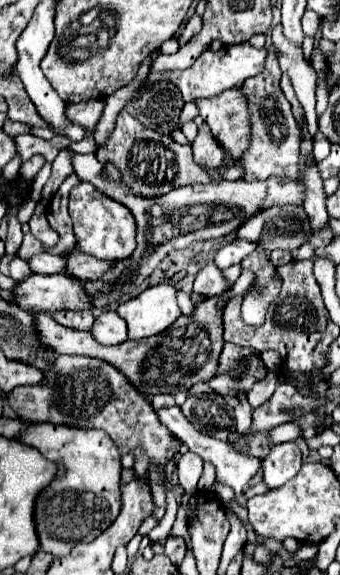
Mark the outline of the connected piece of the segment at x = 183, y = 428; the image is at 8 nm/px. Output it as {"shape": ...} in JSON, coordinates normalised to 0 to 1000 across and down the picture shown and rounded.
{"shape":[[[526,706],[462,710],[456,720],[462,720],[462,727],[474,730],[474,737],[485,737],[509,755],[521,755],[521,758],[550,772],[550,779],[556,779],[562,786],[585,790],[603,803],[621,803],[621,807],[632,810],[632,828],[638,828],[632,835],[638,835],[644,842],[679,845],[679,849],[691,852],[691,859],[697,859],[697,875],[721,883],[726,870],[715,863],[715,852],[721,852],[721,845],[738,838],[738,831],[762,821],[762,814],[768,814],[768,807],[774,807],[774,797],[703,790],[679,769],[650,769],[650,765],[638,765],[638,762],[621,762],[621,758],[603,758],[603,755],[579,751],[579,748],[568,744],[568,737],[556,737],[556,730],[538,723],[538,717],[532,717]]]}

